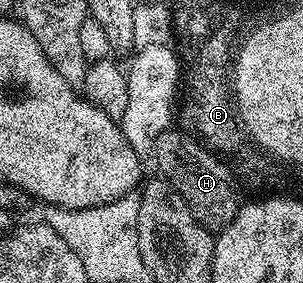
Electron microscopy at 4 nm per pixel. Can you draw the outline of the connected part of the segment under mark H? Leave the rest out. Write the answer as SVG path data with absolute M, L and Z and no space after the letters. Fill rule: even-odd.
M169 129L156 138L155 159L160 166L159 174L187 201L192 214L205 229L219 233L223 227L230 225L230 221L234 221L242 206L242 187L219 155L183 130Z

